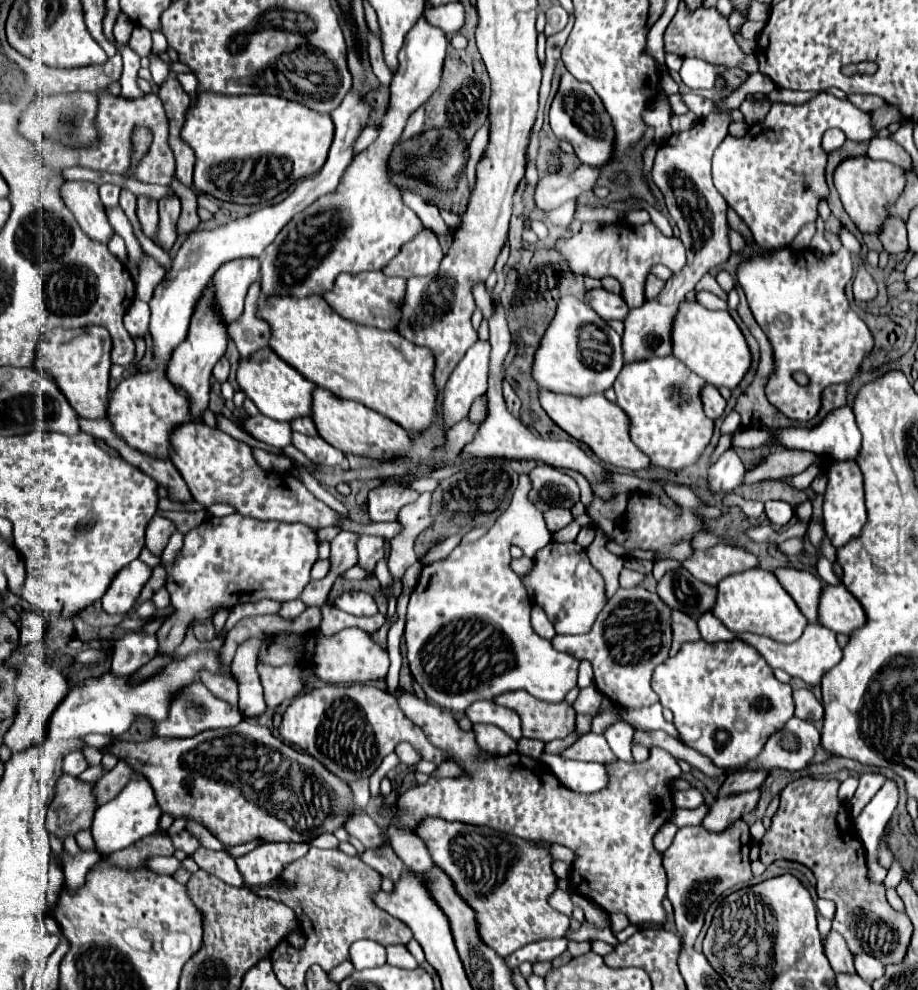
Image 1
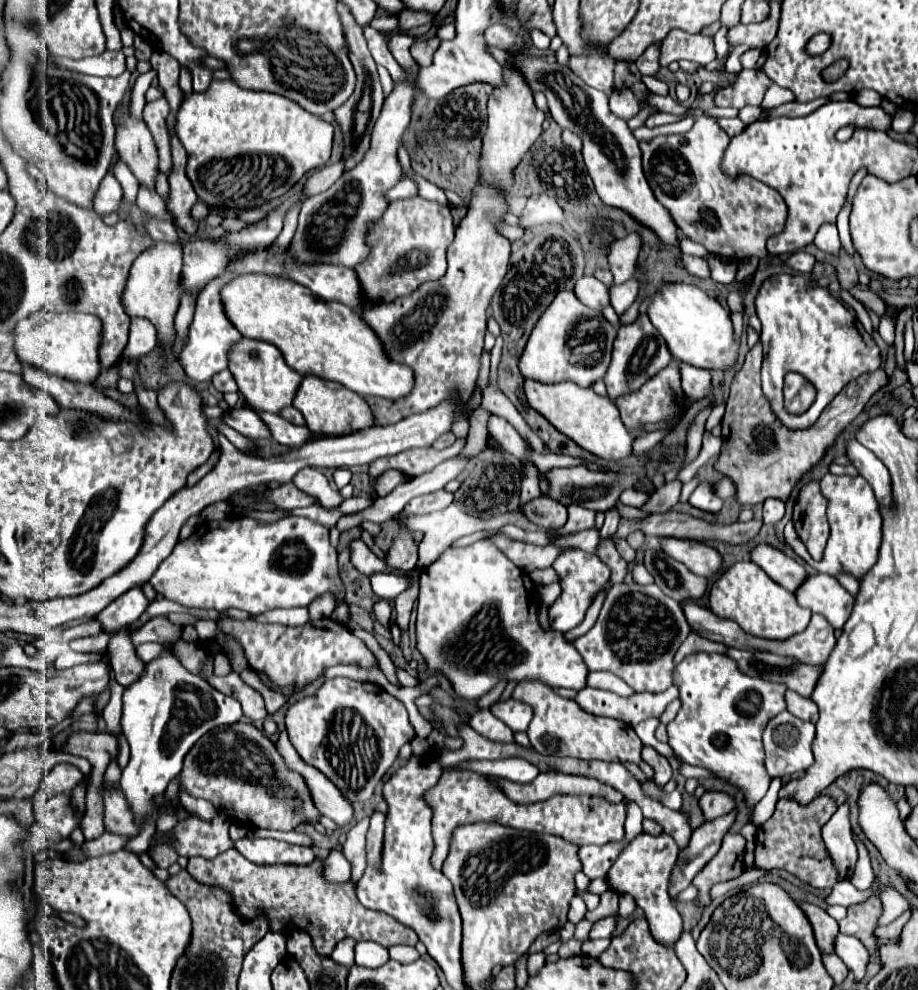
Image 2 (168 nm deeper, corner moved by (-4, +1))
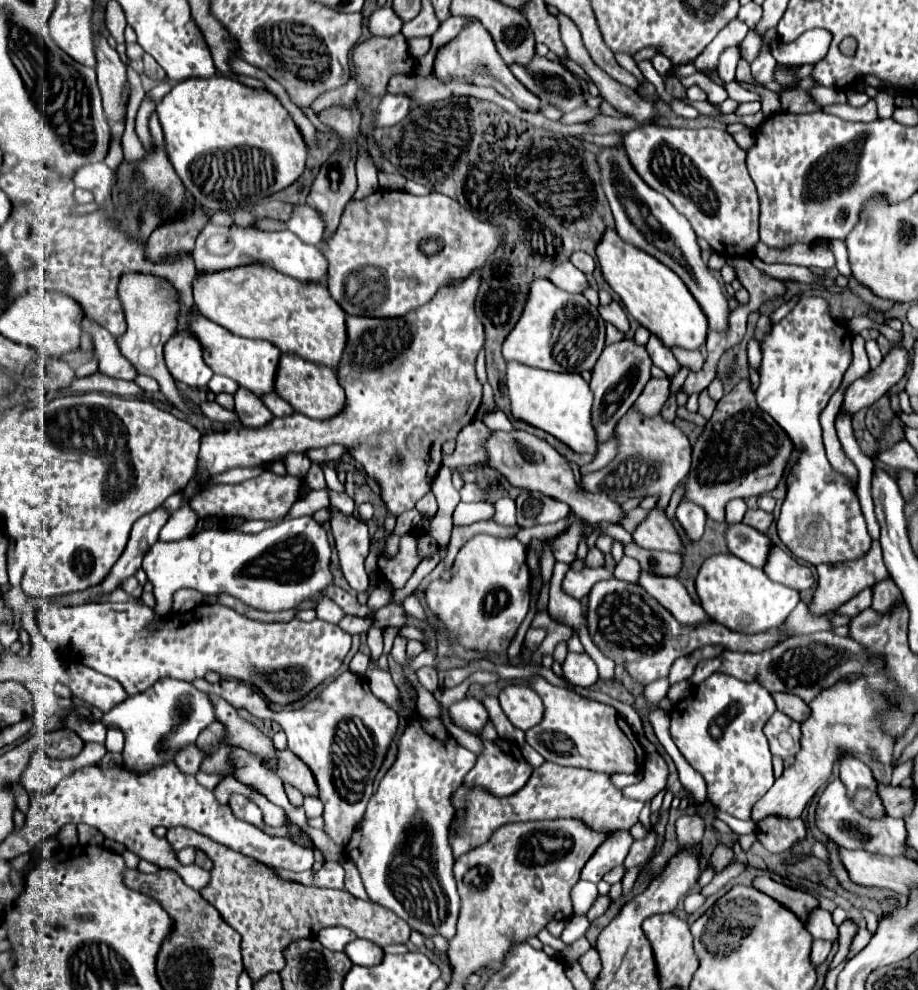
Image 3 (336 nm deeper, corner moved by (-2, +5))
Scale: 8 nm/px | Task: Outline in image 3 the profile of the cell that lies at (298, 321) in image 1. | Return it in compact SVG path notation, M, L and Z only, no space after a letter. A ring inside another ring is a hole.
M245 264L227 268L221 272L211 274L197 274L193 278L193 298L197 310L207 316L209 320L217 322L219 326L227 328L229 332L243 336L243 338L259 338L267 340L273 346L277 346L281 352L297 354L305 360L311 360L315 364L325 364L331 368L337 368L339 356L343 352L343 344L347 340L345 336L345 318L347 314L331 300L327 286L323 282L301 282L291 276L285 276L277 272L275 268L267 264Z

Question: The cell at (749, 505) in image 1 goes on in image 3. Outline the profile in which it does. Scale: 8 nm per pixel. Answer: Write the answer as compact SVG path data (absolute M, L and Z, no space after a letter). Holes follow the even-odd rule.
M735 498L735 500L731 500L731 504L727 504L727 508L725 508L725 518L727 518L729 524L737 524L737 522L743 520L745 512L747 512L745 500Z

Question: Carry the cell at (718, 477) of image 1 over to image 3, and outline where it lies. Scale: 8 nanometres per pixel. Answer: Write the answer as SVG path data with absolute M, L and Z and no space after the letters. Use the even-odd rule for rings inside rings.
M679 504L677 514L675 514L679 526L683 528L685 536L689 538L689 544L697 544L703 538L703 528L705 528L705 512L695 506L695 504Z

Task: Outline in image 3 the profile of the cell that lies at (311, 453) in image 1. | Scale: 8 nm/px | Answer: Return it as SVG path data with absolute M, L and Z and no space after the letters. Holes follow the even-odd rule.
M239 388L235 392L235 414L243 426L261 428L273 414L265 408L265 404L247 388Z

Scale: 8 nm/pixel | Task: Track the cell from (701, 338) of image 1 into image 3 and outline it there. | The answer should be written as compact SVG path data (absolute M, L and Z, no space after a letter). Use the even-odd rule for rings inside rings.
M607 228L603 232L603 238L599 240L595 254L605 282L621 298L627 312L643 328L659 336L659 340L663 340L667 348L681 346L685 350L697 350L705 342L707 318L703 316L699 304L695 304L691 292L687 292L685 284L671 268L667 268L641 248L619 238L619 234L613 228Z

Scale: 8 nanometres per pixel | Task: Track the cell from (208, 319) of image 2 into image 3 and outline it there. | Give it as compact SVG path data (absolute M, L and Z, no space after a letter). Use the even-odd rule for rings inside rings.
M189 332L175 334L165 344L165 364L177 382L191 388L207 386L213 376L211 368L203 362L201 344Z

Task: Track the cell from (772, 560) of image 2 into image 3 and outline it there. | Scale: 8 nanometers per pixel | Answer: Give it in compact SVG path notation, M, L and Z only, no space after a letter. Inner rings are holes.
M731 524L725 530L725 542L731 554L745 560L751 566L763 568L767 552L771 550L771 538L757 532L747 524Z

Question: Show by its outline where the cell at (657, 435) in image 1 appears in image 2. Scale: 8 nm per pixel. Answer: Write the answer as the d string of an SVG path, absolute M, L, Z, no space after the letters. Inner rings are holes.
M673 358L669 362L669 366L665 366L661 372L651 376L639 390L615 398L615 406L621 412L621 420L623 420L625 428L627 430L639 430L637 438L647 436L647 432L645 432L647 424L661 424L661 430L673 432L685 420L685 412L689 412L693 402L681 388L681 364L683 364L681 360Z

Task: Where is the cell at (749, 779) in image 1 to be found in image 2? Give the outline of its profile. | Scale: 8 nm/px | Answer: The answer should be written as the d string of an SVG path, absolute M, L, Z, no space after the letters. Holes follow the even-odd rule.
M705 792L699 800L701 804L701 810L705 814L705 820L713 820L717 816L723 816L727 814L731 808L735 808L735 798L727 792Z

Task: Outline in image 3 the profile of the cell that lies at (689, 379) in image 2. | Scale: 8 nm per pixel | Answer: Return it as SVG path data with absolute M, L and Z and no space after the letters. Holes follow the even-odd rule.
M651 334L651 338L649 338L649 342L647 342L647 352L651 354L653 364L655 364L657 368L661 368L669 378L677 374L679 362L677 362L675 356L671 354L671 350L665 348L663 342L661 342L657 336L653 336L653 334Z

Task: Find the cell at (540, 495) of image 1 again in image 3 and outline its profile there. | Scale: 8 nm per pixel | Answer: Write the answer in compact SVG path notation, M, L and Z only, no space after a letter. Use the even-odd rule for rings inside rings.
M633 406L619 420L615 434L619 440L615 458L605 468L583 476L583 488L587 492L607 494L615 500L621 496L637 496L637 492L643 494L643 498L649 498L659 492L659 502L655 510L663 512L671 500L673 490L687 476L691 466L691 444L687 436L673 422L667 422L663 416L645 418Z

